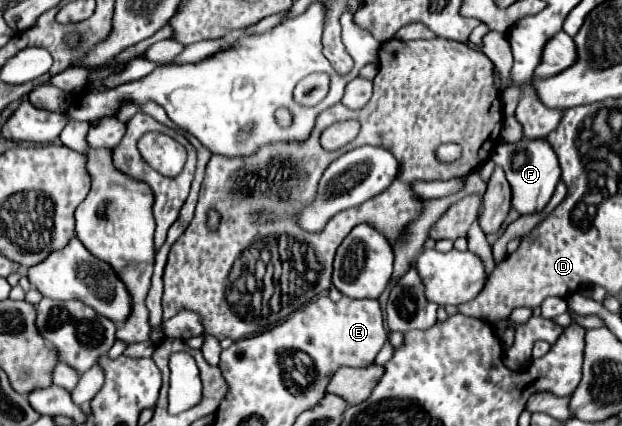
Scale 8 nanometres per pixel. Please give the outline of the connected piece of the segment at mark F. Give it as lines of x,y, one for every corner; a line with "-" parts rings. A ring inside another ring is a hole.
522,138
520,142
514,144
498,144
492,150
490,158
506,172
506,178
512,188
512,206
520,214
540,212
548,204
548,200
556,190
556,184
560,182
560,164
552,144
546,138
536,138
536,140

